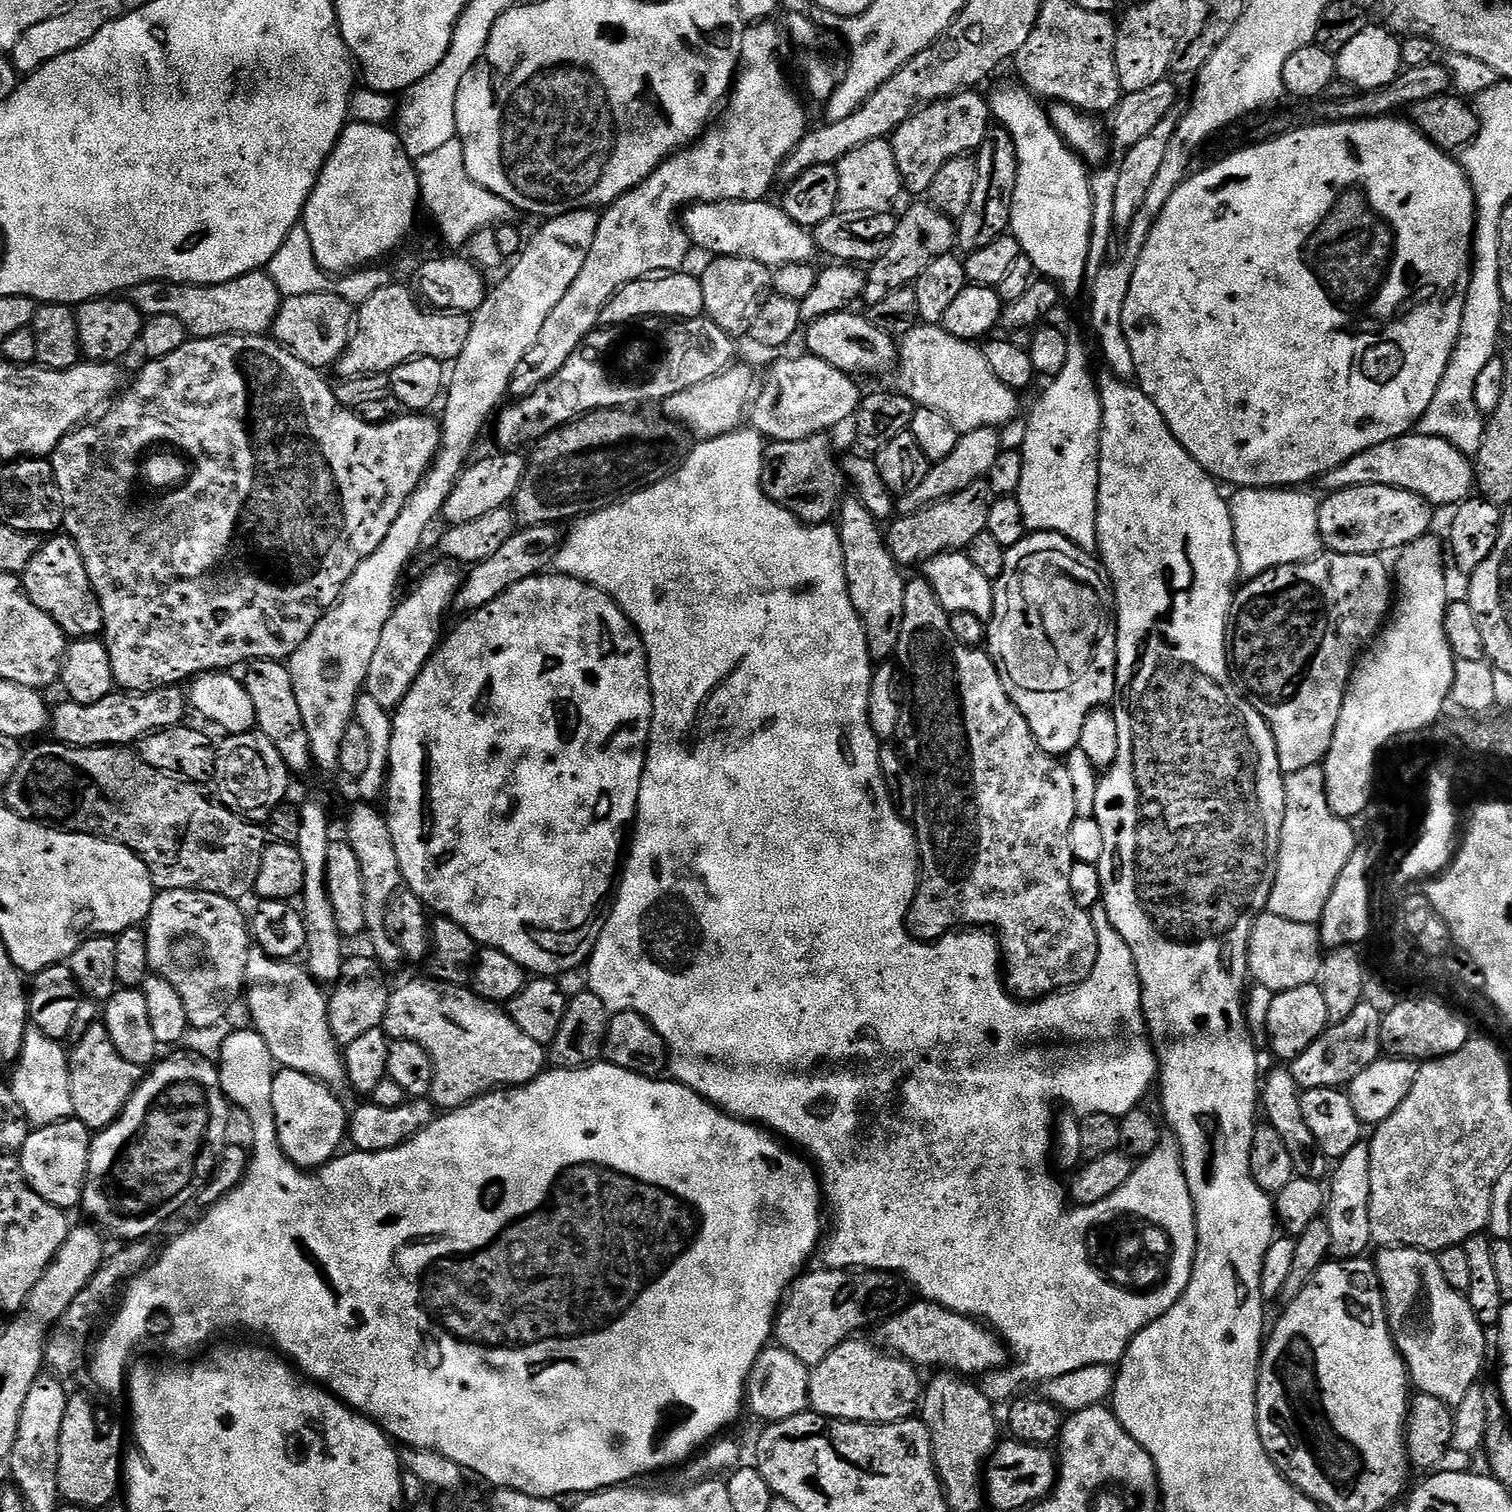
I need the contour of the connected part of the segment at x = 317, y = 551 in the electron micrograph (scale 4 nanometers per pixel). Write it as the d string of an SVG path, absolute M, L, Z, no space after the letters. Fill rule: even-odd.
M231 335L231 336L215 336L215 337L214 337L214 338L202 338L202 339L201 339L201 340L198 340L198 339L195 339L195 338L190 338L190 339L189 339L189 340L188 340L188 341L187 341L187 342L186 342L186 343L184 343L184 344L183 344L183 345L182 345L182 346L178 346L178 350L174 350L174 354L166 354L166 358L158 358L158 359L157 359L157 360L148 360L148 361L147 361L147 363L145 363L145 365L146 365L146 366L145 366L145 368L144 368L144 369L142 369L142 370L141 370L141 372L140 372L140 373L138 373L138 374L137 374L137 376L136 376L136 381L134 381L134 382L133 382L133 384L132 384L132 385L130 385L130 386L129 386L129 388L128 388L128 392L127 392L127 388L126 388L126 390L124 390L124 391L121 391L121 392L120 392L120 393L119 393L119 396L118 396L118 399L117 399L117 400L116 400L116 401L115 401L115 403L113 403L113 404L112 404L112 405L111 405L111 407L109 407L109 408L108 408L108 409L107 409L107 411L105 411L105 412L104 412L104 413L103 413L103 415L101 415L101 416L100 416L100 417L99 417L99 418L96 418L96 419L93 419L93 420L92 420L92 421L91 421L91 422L89 422L89 423L87 423L87 424L81 424L81 425L80 425L80 427L78 427L78 428L73 428L73 429L72 429L72 431L71 431L71 432L68 432L68 433L67 433L67 434L66 434L66 438L62 438L62 442L58 442L58 446L57 446L57 447L56 447L56 449L55 449L55 450L53 450L53 452L52 452L52 454L51 454L51 457L50 457L50 459L51 459L51 461L52 461L52 469L53 469L53 470L54 470L54 474L55 474L55 475L56 475L56 485L57 485L57 486L58 486L58 490L59 490L59 491L60 491L60 500L61 500L61 502L63 502L63 503L64 503L64 523L63 523L63 525L62 525L62 528L63 528L63 531L64 531L64 532L65 532L65 533L66 533L66 534L67 534L67 536L68 536L68 537L70 537L70 539L72 539L72 541L73 541L73 542L75 542L75 543L76 543L76 549L77 549L77 550L78 550L78 554L82 554L82 558L83 558L83 559L84 559L84 565L85 565L85 566L86 566L86 574L90 574L90 582L91 582L91 583L92 583L92 586L93 586L93 588L95 588L95 589L96 589L96 597L97 597L97 598L98 598L98 602L99 602L99 603L100 603L100 605L101 605L101 606L102 606L102 610L103 610L103 611L104 611L104 631L103 631L103 633L102 633L102 639L103 639L103 641L104 641L104 645L106 645L106 647L107 647L107 648L108 648L108 653L109 653L109 654L110 654L110 670L114 670L114 678L115 678L115 679L116 679L116 684L117 684L117 685L119 685L119 687L120 687L120 688L121 688L121 689L123 689L123 691L125 691L125 692L152 692L152 691L154 691L154 689L156 689L156 688L171 688L171 687L173 687L173 686L180 686L180 685L183 685L183 684L184 684L184 683L185 683L185 682L188 682L188 681L191 681L191 680L192 680L192 679L193 679L193 678L195 678L195 677L197 677L197 676L199 676L199 675L201 675L201 674L203 674L203 673L205 673L205 672L218 672L218 671L221 671L221 670L232 670L232 667L234 667L234 666L235 666L235 664L240 664L240 665L239 665L239 666L244 666L244 665L247 665L247 663L248 663L248 661L249 661L249 660L279 660L279 661L281 661L281 662L284 662L284 661L287 661L287 659L288 659L288 657L289 657L289 656L293 656L293 654L295 654L295 652L296 652L296 651L297 651L297 650L298 650L298 646L302 646L302 642L306 642L306 638L310 638L310 634L311 634L311 633L312 633L312 631L313 631L313 630L314 630L314 626L318 626L318 622L319 622L319 621L320 621L320 620L321 620L321 618L323 618L323 617L324 617L324 616L325 616L325 614L327 614L327 612L328 612L328 611L330 611L330 609L331 609L331 608L332 608L332 607L333 607L333 606L334 606L334 605L335 605L335 604L336 604L336 601L337 601L337 600L339 600L339 599L340 599L340 595L342 595L342 593L344 593L344 587L345 587L345 586L346 586L346 582L350 582L350 574L354 574L354 570L358 570L358 566L359 566L359 565L360 565L360 563L361 563L361 562L363 562L363 561L364 561L364 559L365 559L365 558L366 558L366 557L367 557L367 556L369 556L369 555L370 555L370 554L374 554L374 550L378 550L378 546L382 546L382 542L383 542L383 540L384 540L384 539L386 539L386 534L390 534L390 526L394 526L394 521L395 521L395 520L397 520L397 518L398 518L398 514L402 514L402 506L406 506L406 502L407 502L407 501L408 501L408 499L409 499L409 498L410 498L410 494L414 494L414 490L415 490L415 489L416 489L416 487L418 487L418 486L419 486L419 485L420 485L420 483L421 483L421 482L422 482L422 478L423 478L423 477L424 477L424 476L425 476L425 475L426 475L426 473L427 473L427 472L428 472L428 469L429 469L429 468L431 468L431 466L432 466L432 462L433 462L433 460L435 460L435 458L436 458L436 454L437 454L437 452L439 452L439 450L440 450L440 431L441 431L441 429L442 429L442 428L441 428L441 425L440 425L440 424L439 424L439 423L437 423L437 421L436 421L436 424L435 424L435 422L434 422L434 421L432 421L432 420L431 420L431 418L430 418L430 417L428 417L428 414L401 414L401 415L399 415L399 416L397 416L397 417L396 417L396 419L394 419L394 420L385 420L385 421L384 421L384 423L382 423L382 424L371 424L371 423L370 423L370 422L366 422L366 421L365 421L365 420L363 420L363 418L361 418L361 416L357 416L357 415L356 415L356 413L355 413L355 411L353 411L353 409L350 409L350 408L347 408L347 407L346 407L346 406L342 406L342 402L338 402L338 398L337 398L337 397L336 397L336 394L335 394L335 391L334 391L334 388L333 388L333 385L332 385L332 384L331 384L331 383L330 383L330 384L329 384L329 385L328 385L328 384L327 384L327 382L326 382L326 381L324 381L324 380L323 380L323 378L322 378L322 377L320 377L320 376L323 376L323 375L321 375L321 373L320 373L320 372L319 372L319 371L317 371L317 369L315 369L315 368L311 368L311 367L310 367L310 366L306 366L306 362L302 362L302 358L298 358L298 357L297 357L297 356L296 356L296 355L294 355L294 353L292 353L292 352L291 352L291 350L290 350L290 349L288 349L288 348L283 348L283 346L281 346L281 344L277 344L277 343L276 343L276 341L275 341L275 339L272 339L272 338L269 338L269 337L268 337L268 336L267 336L267 335L263 335L263 336L234 336L234 335ZM157 446L167 446L167 447L168 447L168 448L169 448L169 449L172 449L172 450L179 450L179 451L180 451L180 452L181 452L181 453L183 453L183 455L184 455L184 456L185 456L185 457L187 457L187 459L188 459L188 460L189 460L189 461L192 461L192 460L196 460L196 468L195 468L195 464L194 464L194 467L193 467L193 468L192 468L192 469L191 469L191 472L190 472L190 475L189 475L189 477L188 477L188 479L187 479L187 480L185 480L185 481L184 481L184 483L183 483L183 484L181 484L181 485L179 485L179 486L177 486L177 487L175 487L175 488L173 488L173 489L171 489L171 490L168 490L168 491L165 491L165 492L164 492L164 493L163 493L163 494L160 494L160 495L157 495L157 496L160 496L160 497L158 497L158 498L157 498L157 500L148 500L148 501L146 501L146 502L145 502L145 504L131 504L131 502L130 502L130 501L128 501L128 500L127 500L127 496L128 496L128 495L130 495L130 494L131 494L131 492L132 492L132 483L134 483L134 482L135 482L135 480L136 480L136 476L137 476L137 480L138 480L138 473L139 473L139 472L140 472L140 471L141 471L141 468L142 468L142 464L141 464L141 461L143 461L143 460L144 460L144 459L145 459L145 456L146 456L146 453L147 453L147 452L148 452L148 451L149 451L149 450L152 450L152 449L155 449L155 448L156 448L156 447L157 447Z

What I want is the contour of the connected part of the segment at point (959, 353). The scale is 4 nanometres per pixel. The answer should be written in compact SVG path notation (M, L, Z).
M918 326L899 341L895 376L895 387L903 396L921 408L940 411L961 434L983 428L1000 430L1019 413L1017 389L1003 384L990 370L983 347L954 338L943 326Z

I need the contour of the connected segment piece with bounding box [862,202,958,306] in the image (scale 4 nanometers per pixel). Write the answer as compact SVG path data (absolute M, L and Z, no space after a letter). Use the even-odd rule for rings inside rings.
M931 203L912 204L904 213L899 213L894 234L884 245L884 253L877 260L871 261L864 282L865 305L871 306L882 302L886 294L915 285L916 280L934 262L934 258L949 255L958 244L958 228L953 217L942 214Z

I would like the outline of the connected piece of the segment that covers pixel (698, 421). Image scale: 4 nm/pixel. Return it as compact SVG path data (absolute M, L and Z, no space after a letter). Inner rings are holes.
M733 363L725 372L719 372L714 378L706 378L706 382L698 382L698 386L682 390L682 394L666 398L662 405L663 415L683 424L696 438L724 436L727 432L737 431L742 424L740 419L743 416L745 419L746 409L754 392L752 372L740 363Z

